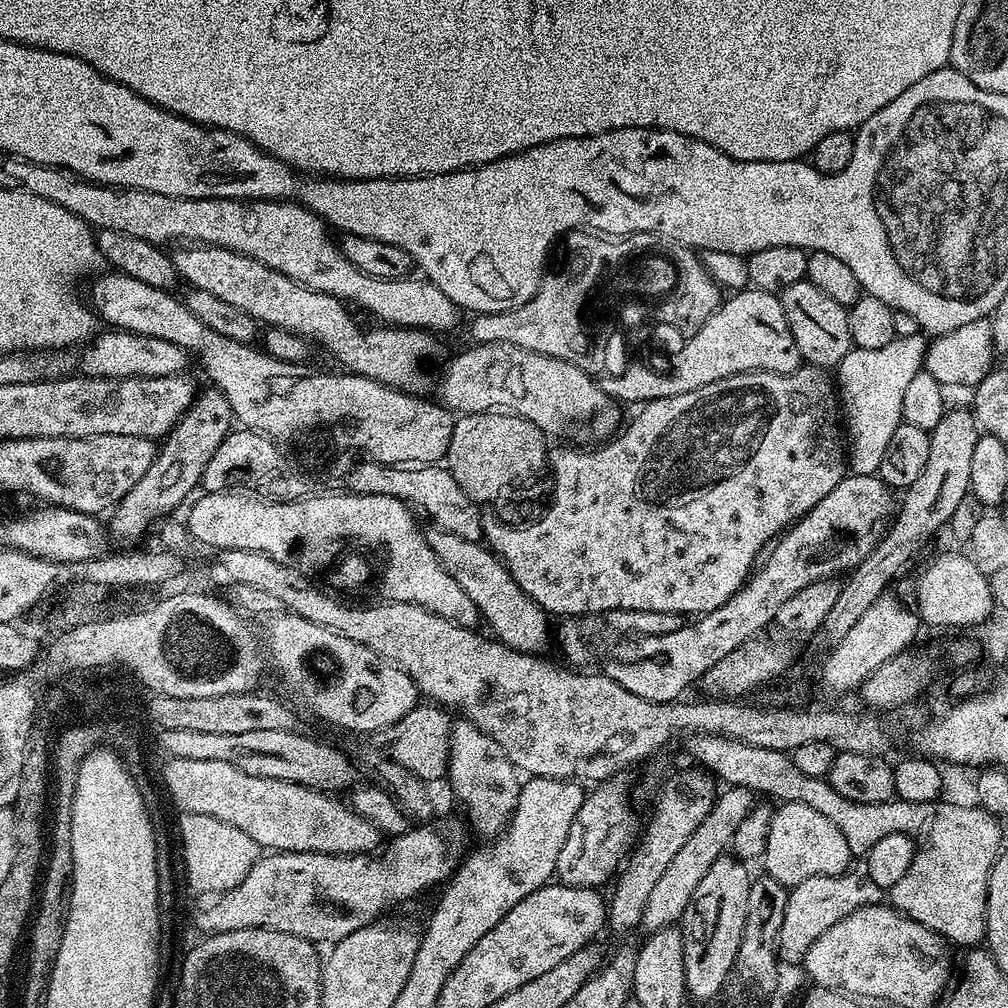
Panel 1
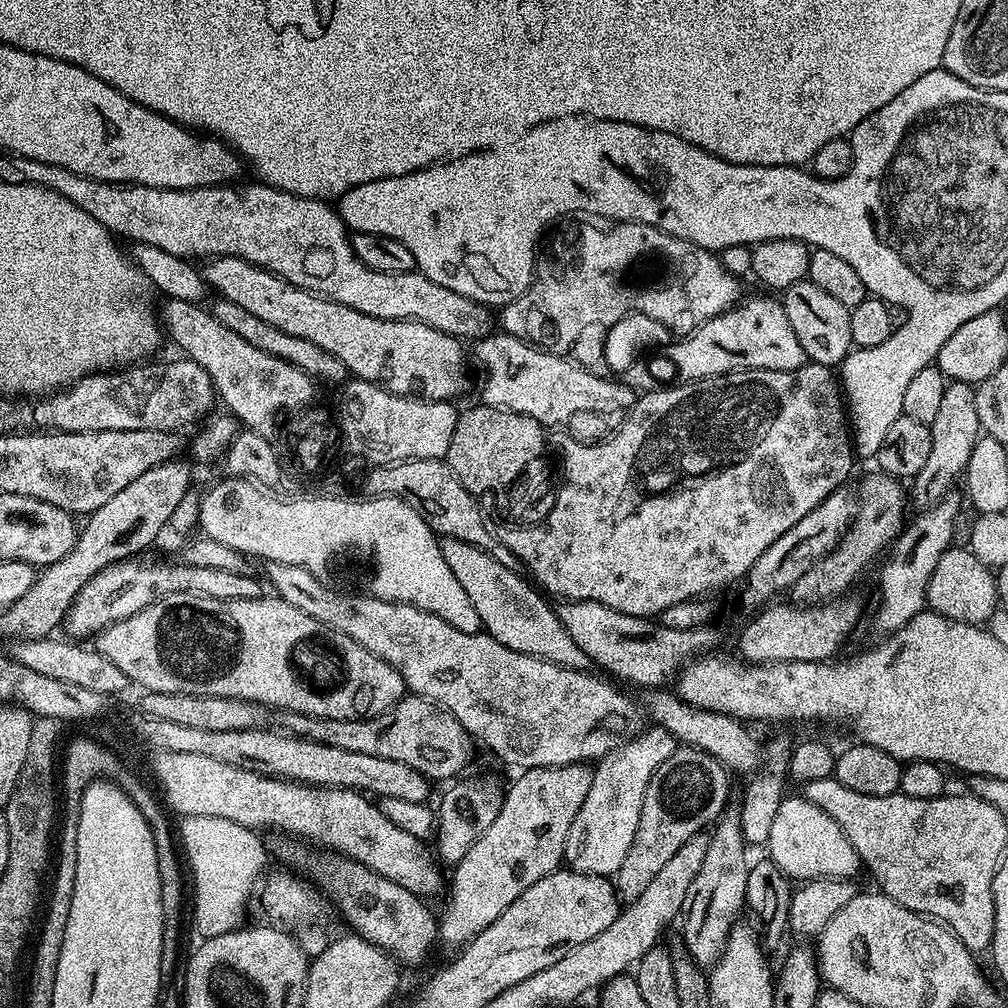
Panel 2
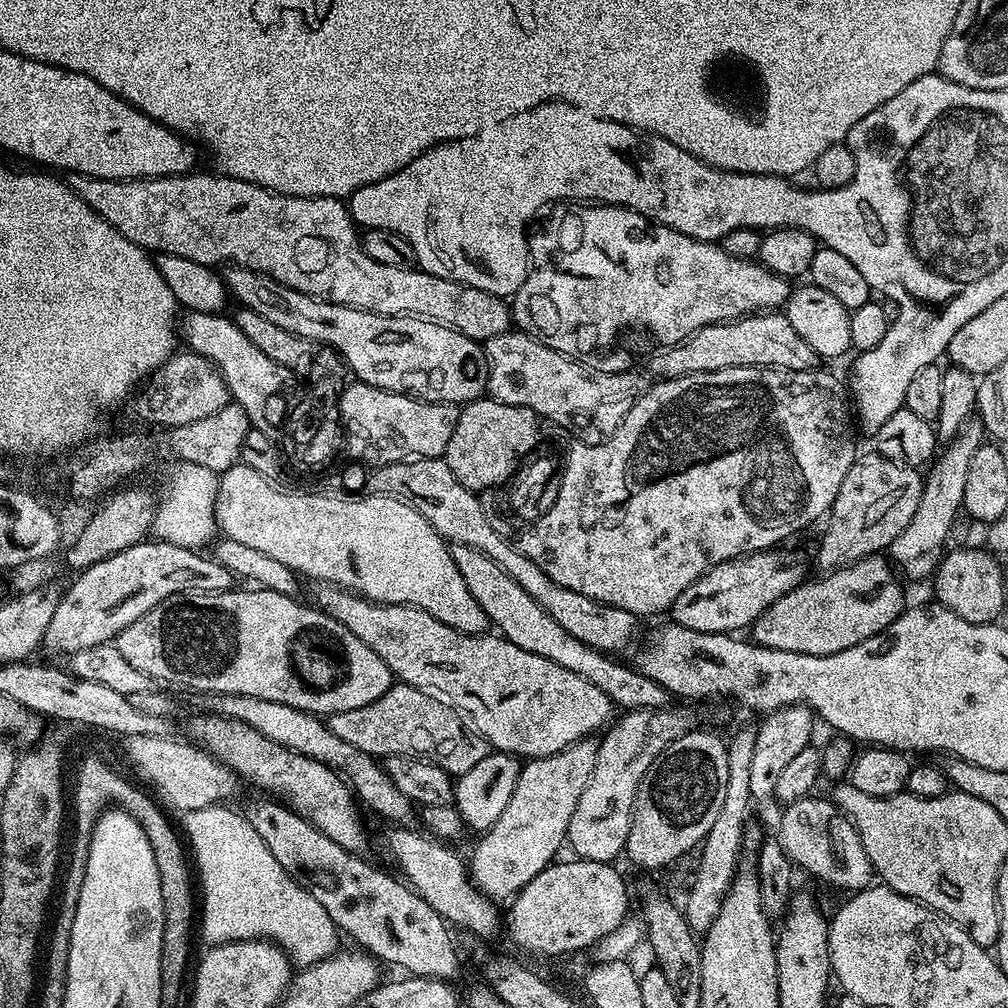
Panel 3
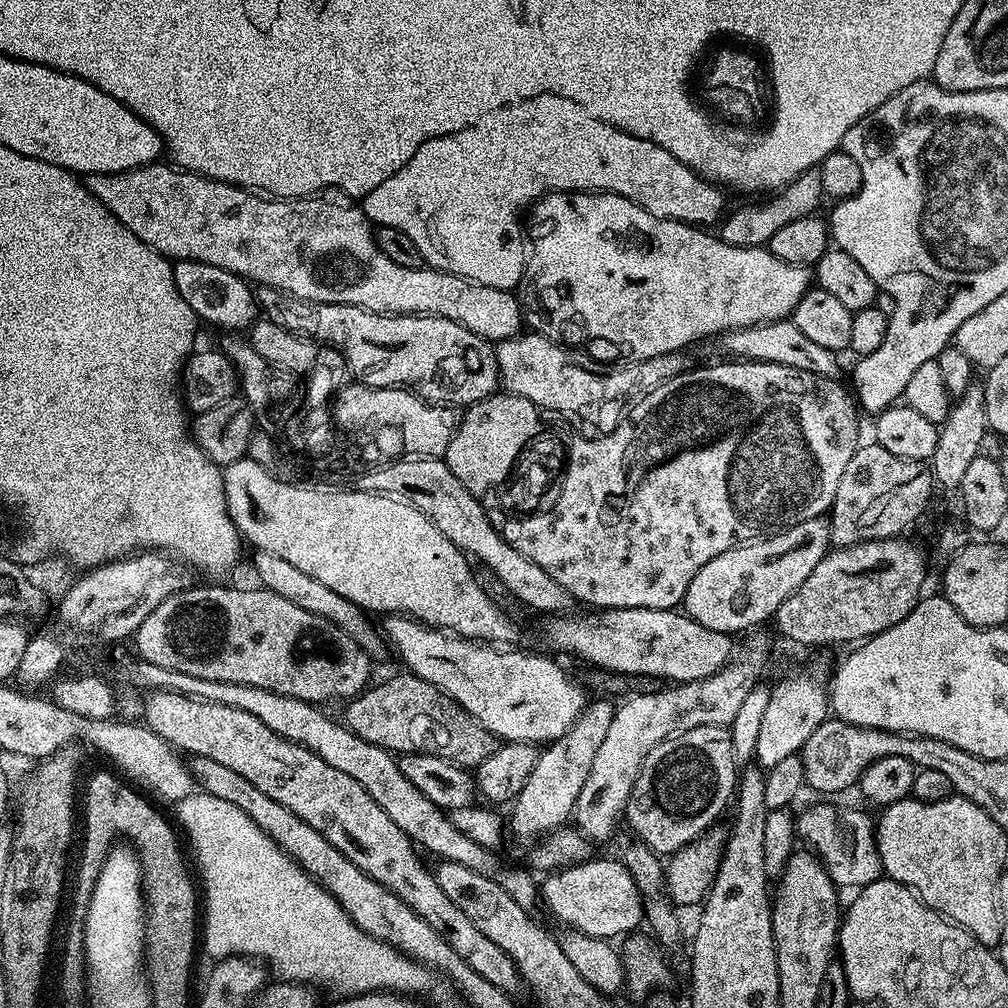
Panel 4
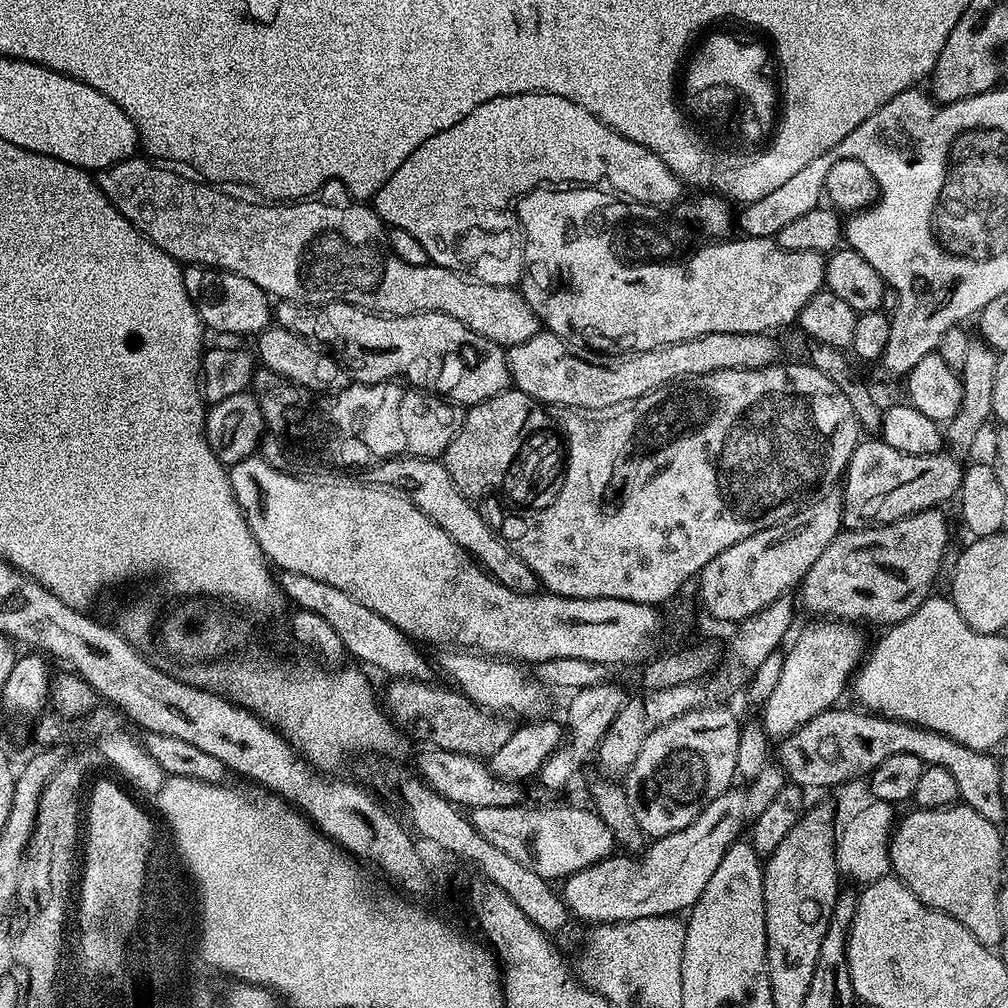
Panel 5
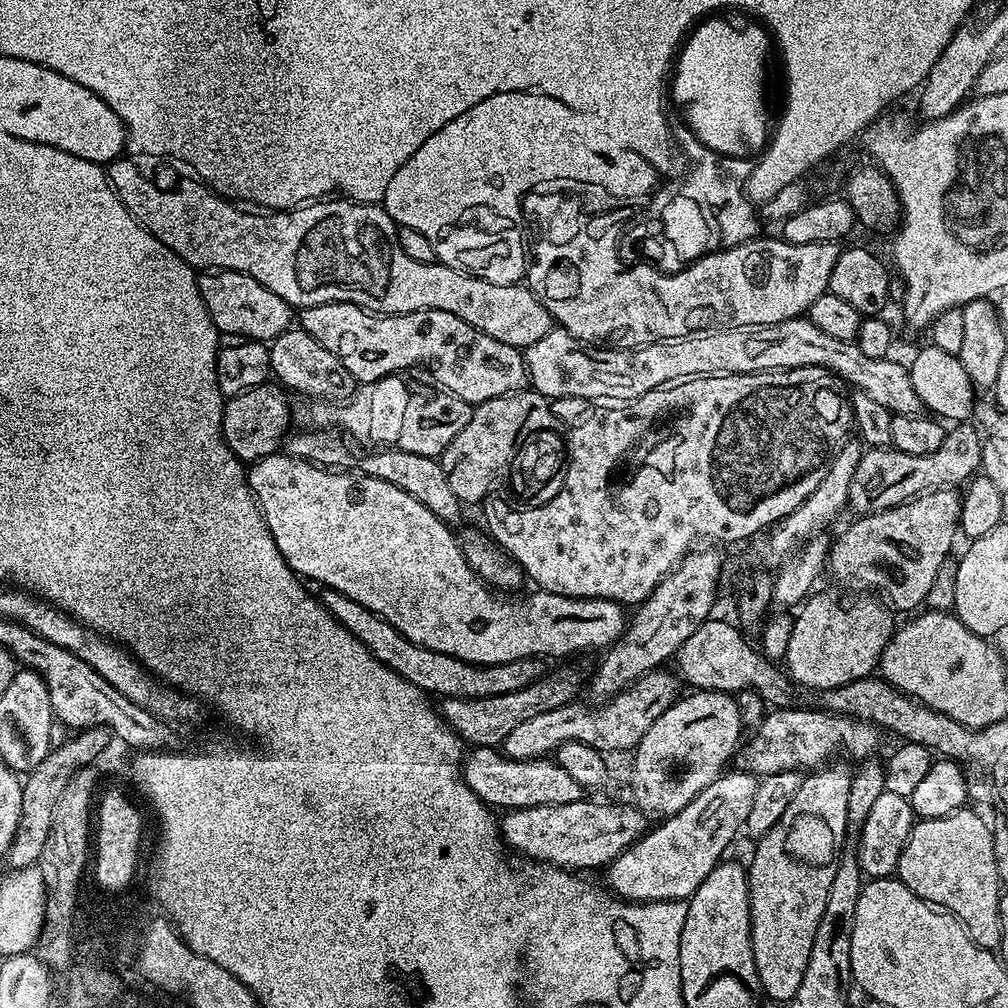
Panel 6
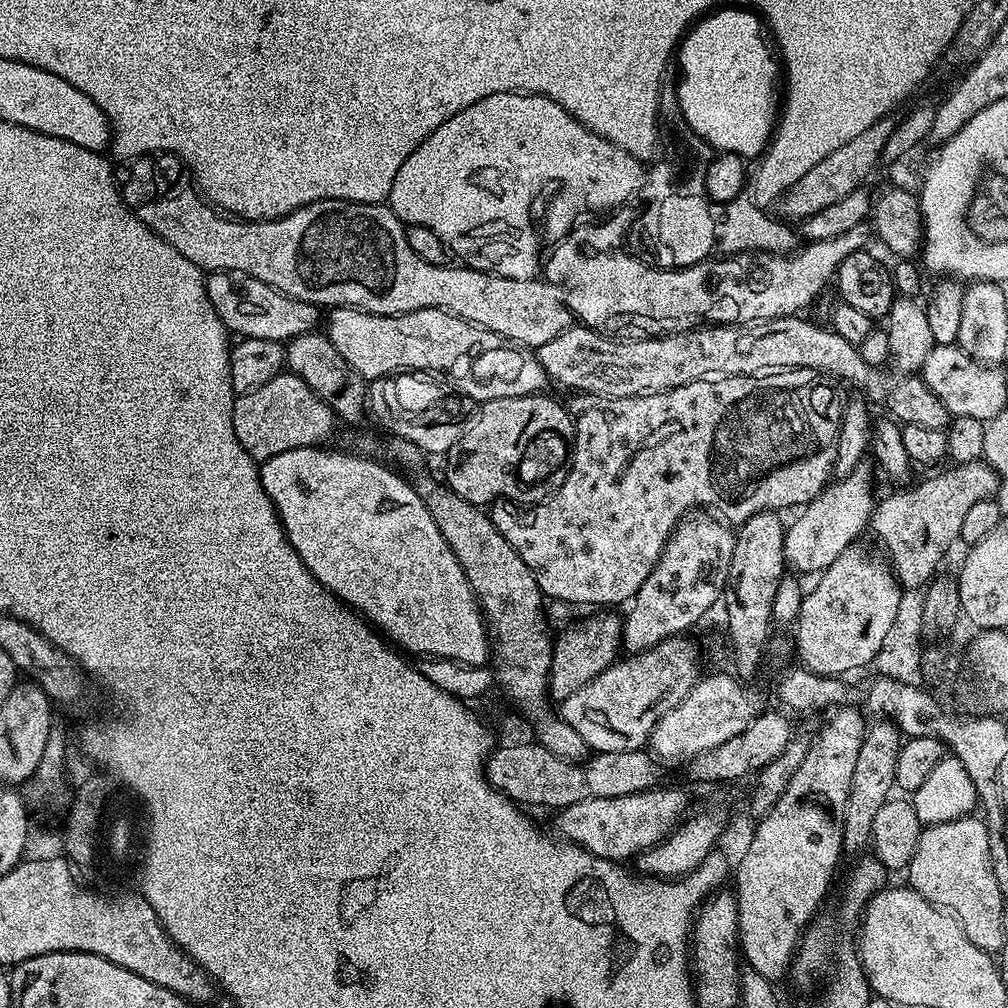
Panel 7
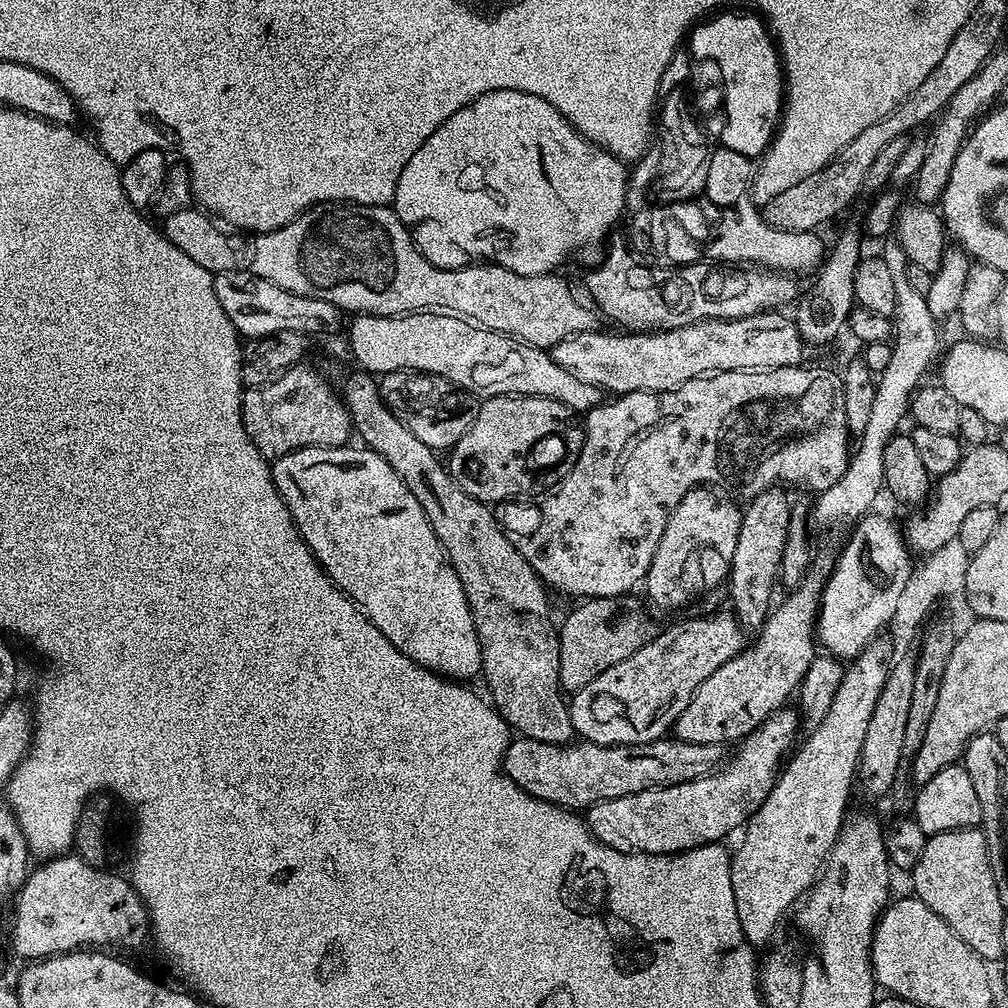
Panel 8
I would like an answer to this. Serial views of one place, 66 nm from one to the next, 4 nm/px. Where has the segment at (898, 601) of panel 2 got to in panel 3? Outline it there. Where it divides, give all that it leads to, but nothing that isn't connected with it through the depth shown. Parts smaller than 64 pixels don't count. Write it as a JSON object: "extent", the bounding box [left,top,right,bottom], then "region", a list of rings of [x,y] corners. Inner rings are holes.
{"extent":[890,418,985,581],"region":[[[971,418],[965,422],[960,432],[953,437],[947,447],[939,453],[935,463],[931,465],[932,473],[927,473],[923,481],[924,489],[914,518],[890,547],[891,563],[895,565],[899,575],[905,581],[920,580],[923,576],[931,577],[935,573],[946,552],[944,549],[946,534],[949,533],[950,526],[953,525],[956,516],[962,512],[964,506],[966,474],[970,471],[970,458],[974,458],[974,450],[978,450],[978,446],[985,443],[985,440],[983,424],[979,419]]]}

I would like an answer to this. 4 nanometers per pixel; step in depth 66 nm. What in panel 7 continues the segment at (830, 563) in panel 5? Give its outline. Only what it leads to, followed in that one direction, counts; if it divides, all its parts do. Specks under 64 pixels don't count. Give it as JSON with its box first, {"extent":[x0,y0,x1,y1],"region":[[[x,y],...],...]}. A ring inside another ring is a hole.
{"extent":[870,459,998,589],"region":[[[983,459],[966,461],[964,464],[949,466],[945,472],[908,488],[905,492],[892,492],[884,501],[880,500],[872,511],[870,528],[876,531],[878,539],[884,543],[890,567],[899,583],[905,589],[923,589],[937,575],[936,567],[945,563],[947,547],[954,538],[960,536],[962,518],[966,518],[966,510],[977,502],[993,499],[997,495],[998,477],[995,470]]]}

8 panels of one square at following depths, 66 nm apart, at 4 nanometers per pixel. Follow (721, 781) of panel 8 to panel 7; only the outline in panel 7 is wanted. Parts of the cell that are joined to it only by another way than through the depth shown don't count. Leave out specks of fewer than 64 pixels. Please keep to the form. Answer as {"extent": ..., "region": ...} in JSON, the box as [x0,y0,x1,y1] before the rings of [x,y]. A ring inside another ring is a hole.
{"extent":[570,788,681,861],"region":[[[651,788],[632,795],[620,797],[600,797],[570,805],[572,809],[571,843],[593,853],[595,856],[627,861],[632,854],[637,855],[666,839],[675,831],[681,819],[680,800],[668,790]]]}

